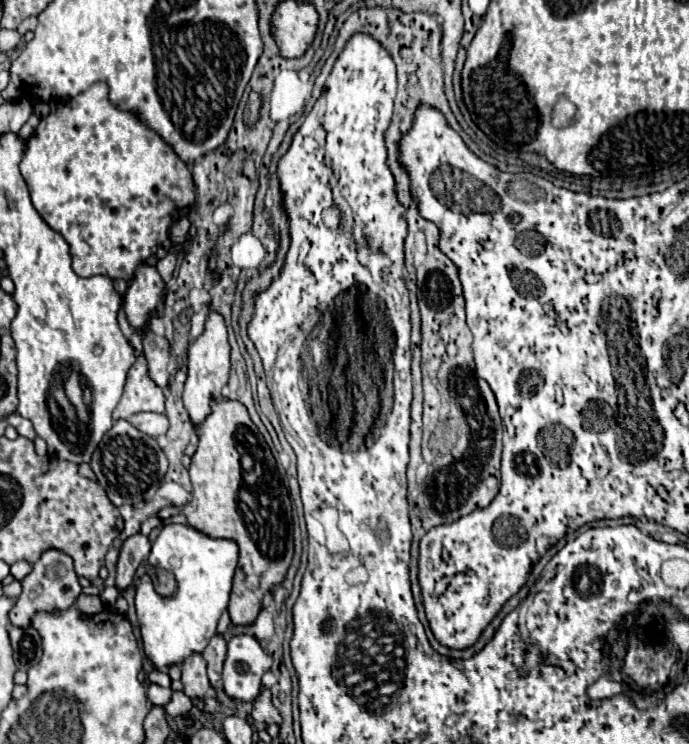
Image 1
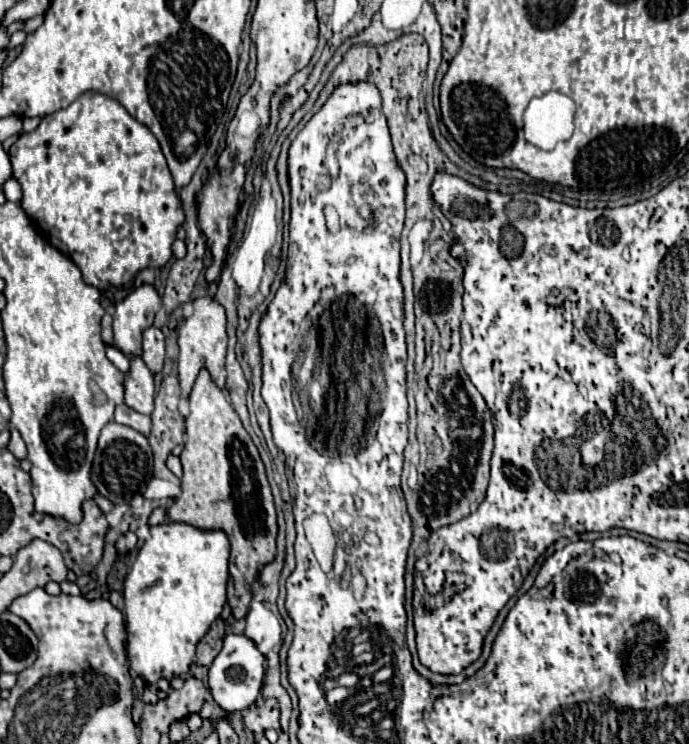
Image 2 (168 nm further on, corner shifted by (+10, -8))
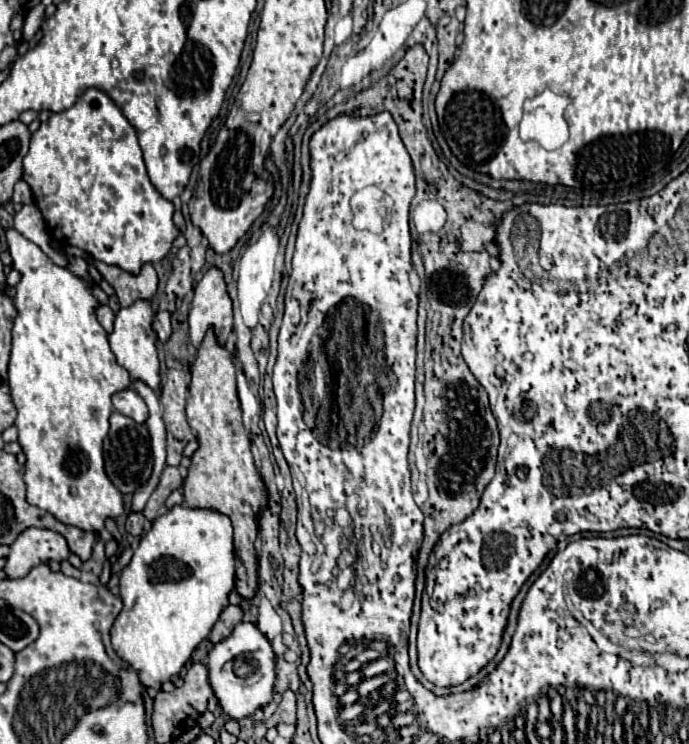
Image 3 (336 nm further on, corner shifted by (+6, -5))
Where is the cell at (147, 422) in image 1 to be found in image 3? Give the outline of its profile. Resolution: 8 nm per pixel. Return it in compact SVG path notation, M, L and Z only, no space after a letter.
M132 387L114 393L112 405L116 411L120 411L122 415L126 415L138 423L144 423L148 417L148 407L146 407L144 399Z

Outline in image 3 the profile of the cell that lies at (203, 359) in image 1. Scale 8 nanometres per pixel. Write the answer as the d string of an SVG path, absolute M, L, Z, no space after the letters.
M210 267L204 277L196 283L190 309L190 341L194 347L202 343L208 327L214 327L220 343L226 343L226 337L232 331L232 299L226 291L224 273L218 267Z

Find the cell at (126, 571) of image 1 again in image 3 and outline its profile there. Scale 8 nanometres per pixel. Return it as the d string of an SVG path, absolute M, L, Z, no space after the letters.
M128 513L126 531L132 535L140 535L144 531L144 515L142 513Z

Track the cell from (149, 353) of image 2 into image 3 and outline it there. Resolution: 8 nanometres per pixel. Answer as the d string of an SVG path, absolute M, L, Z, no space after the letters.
M158 311L152 327L158 333L160 341L166 341L170 337L170 333L172 333L172 329L170 329L170 313L168 311Z

